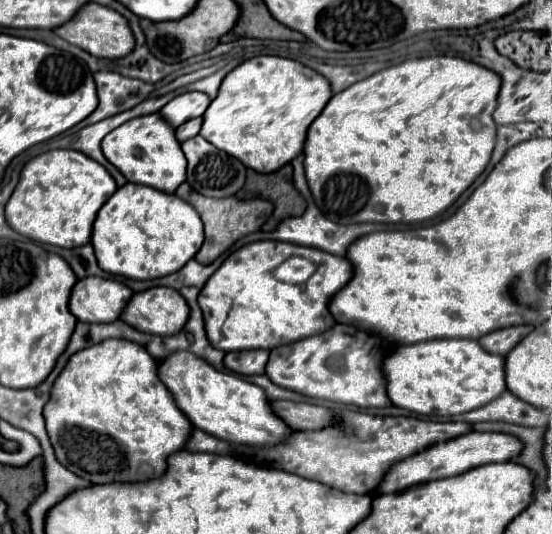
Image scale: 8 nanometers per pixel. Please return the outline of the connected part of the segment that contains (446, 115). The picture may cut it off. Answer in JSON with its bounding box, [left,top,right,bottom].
[304,57,500,223]

